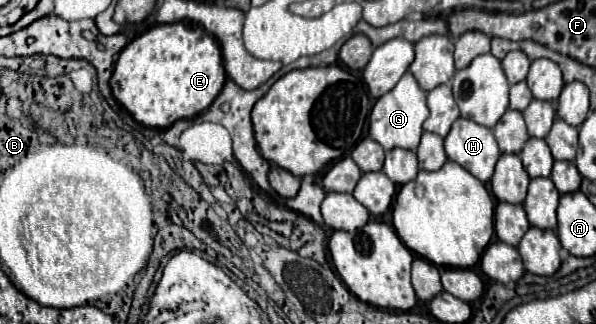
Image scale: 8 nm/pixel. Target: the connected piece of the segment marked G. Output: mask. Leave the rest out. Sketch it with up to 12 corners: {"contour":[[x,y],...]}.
{"contour":[[411,72],[369,114],[385,150],[417,150],[429,116]]}

